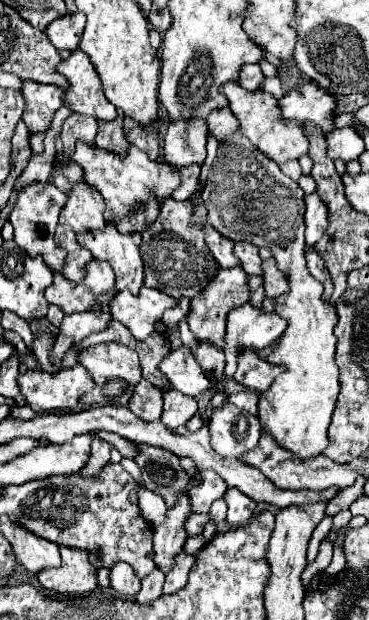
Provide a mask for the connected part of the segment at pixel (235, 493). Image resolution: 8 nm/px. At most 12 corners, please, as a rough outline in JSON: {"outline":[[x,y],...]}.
{"outline":[[228,489],[226,521],[244,525],[254,515],[256,503],[238,489]]}

